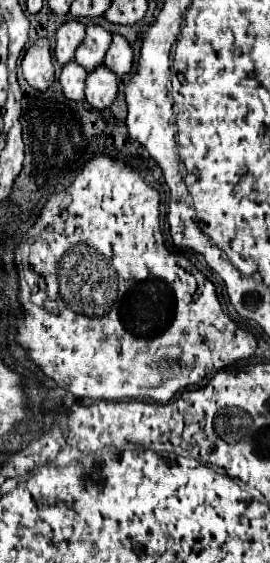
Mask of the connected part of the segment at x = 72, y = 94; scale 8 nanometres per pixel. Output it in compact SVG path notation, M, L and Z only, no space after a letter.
M69 61L63 71L61 71L61 87L63 87L63 95L69 99L69 101L75 101L75 103L81 103L85 101L85 79L87 79L87 73L83 67L79 67L75 61Z

